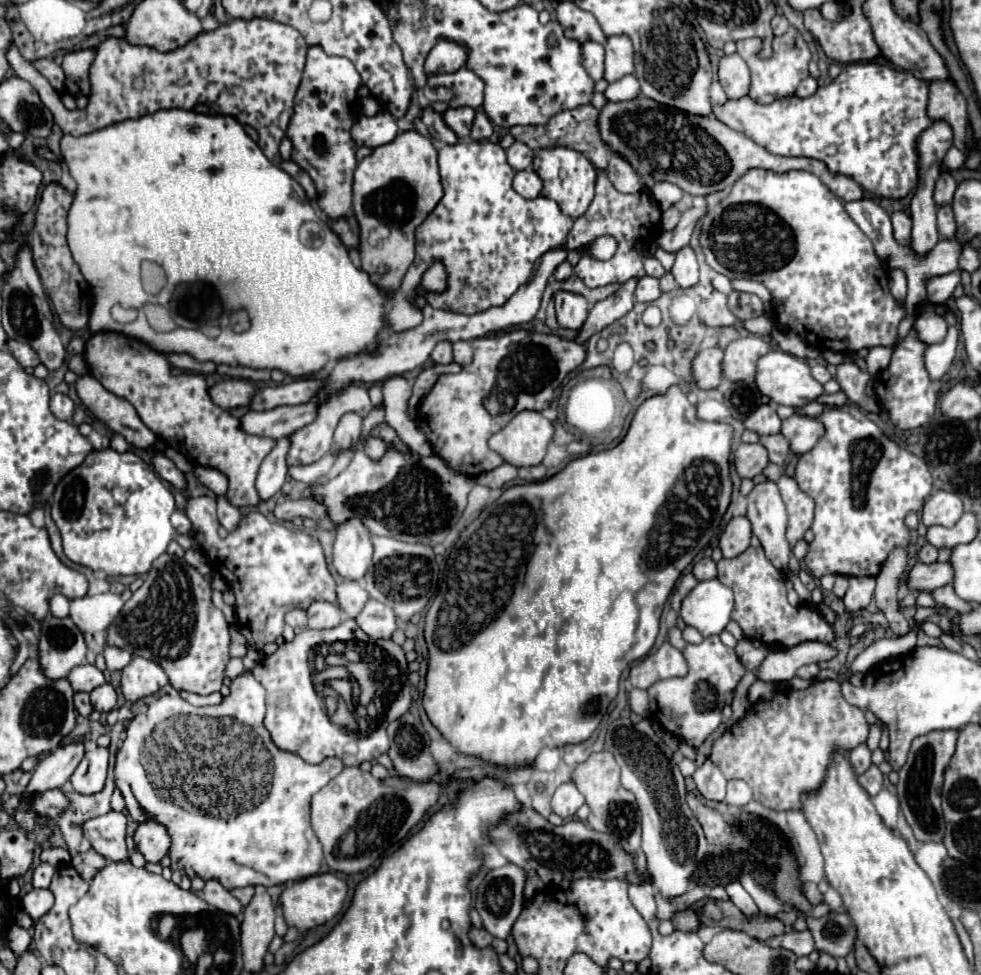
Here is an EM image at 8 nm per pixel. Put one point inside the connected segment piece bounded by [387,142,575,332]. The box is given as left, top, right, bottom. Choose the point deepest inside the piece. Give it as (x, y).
(488, 237)

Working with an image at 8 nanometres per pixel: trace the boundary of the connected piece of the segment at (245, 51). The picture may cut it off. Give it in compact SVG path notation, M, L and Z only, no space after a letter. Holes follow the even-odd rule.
M269 18L221 24L211 32L201 32L191 42L171 52L131 46L123 38L107 38L97 46L95 60L89 70L89 104L87 108L73 112L63 106L56 90L33 68L31 62L21 58L15 46L9 48L7 58L15 74L33 84L53 115L54 122L65 134L83 136L125 118L153 114L161 108L193 110L197 104L207 104L221 116L233 116L239 122L253 126L259 132L259 148L263 154L273 164L279 164L279 142L293 116L293 98L301 82L307 48L309 46L303 36L293 26ZM139 78L143 78L141 92L135 90L135 82Z

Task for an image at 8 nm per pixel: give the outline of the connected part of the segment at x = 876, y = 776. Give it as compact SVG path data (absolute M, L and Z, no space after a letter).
M871 766L871 768L869 768L863 776L859 776L857 780L859 780L859 784L867 790L869 796L875 796L875 794L883 788L883 774L881 774L881 770L879 770L877 766Z

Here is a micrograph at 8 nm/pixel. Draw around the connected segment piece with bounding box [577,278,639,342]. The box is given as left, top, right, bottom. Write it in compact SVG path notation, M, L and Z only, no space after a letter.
M629 278L627 282L621 284L621 288L609 296L607 300L601 300L593 306L593 310L589 312L587 322L583 324L583 328L579 330L579 342L587 342L593 334L601 332L605 326L609 326L611 322L623 318L627 312L633 310L633 294L637 288L639 278Z

